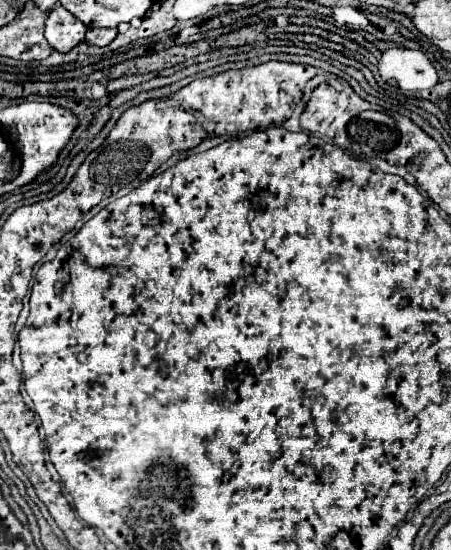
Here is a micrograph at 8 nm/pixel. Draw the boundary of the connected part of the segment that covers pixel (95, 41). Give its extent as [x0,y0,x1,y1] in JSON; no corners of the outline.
[85,29,117,47]

